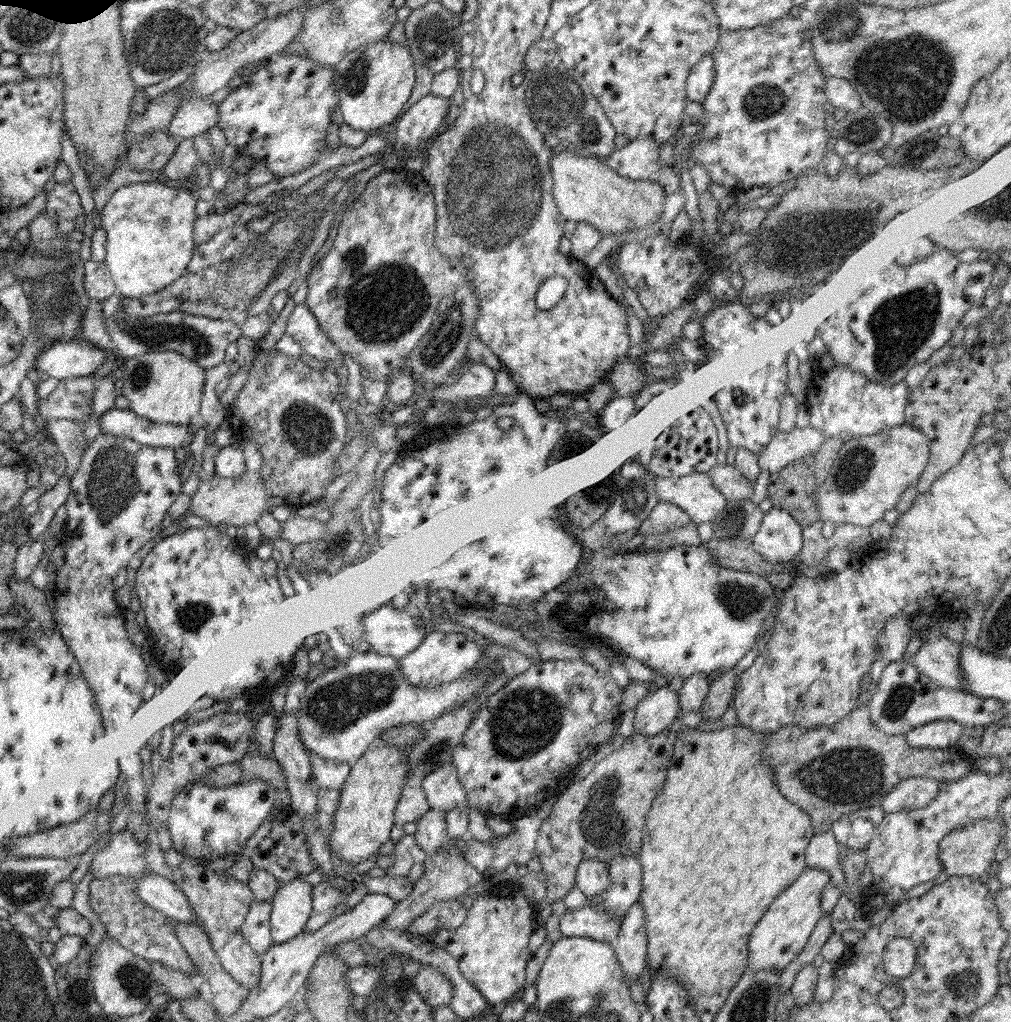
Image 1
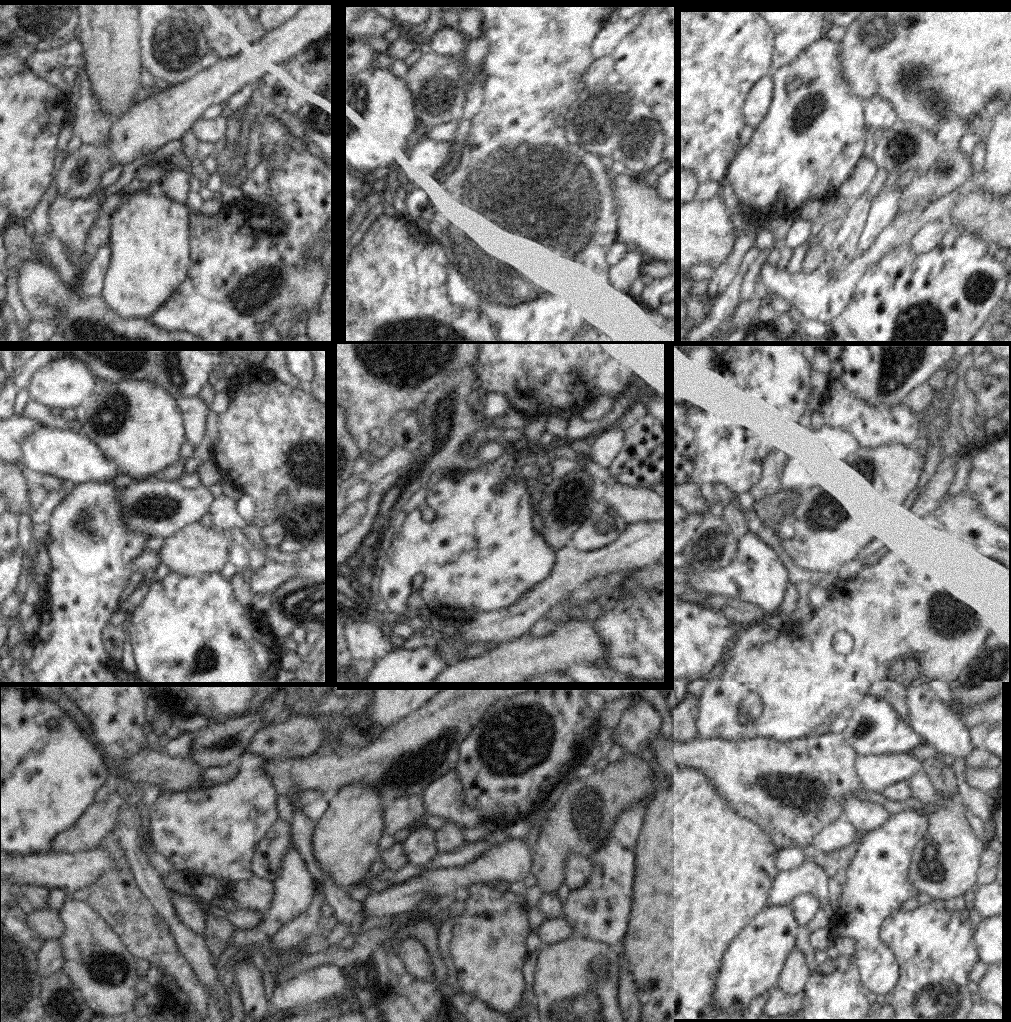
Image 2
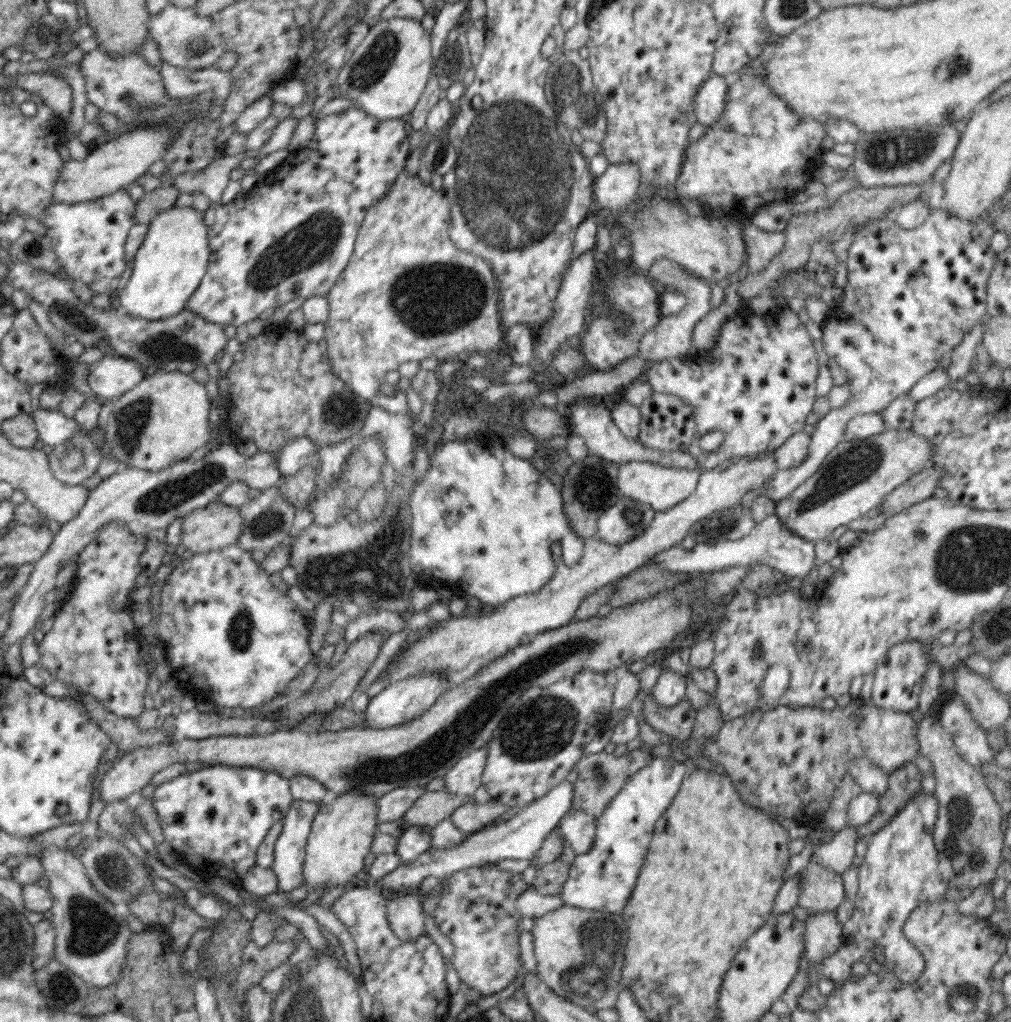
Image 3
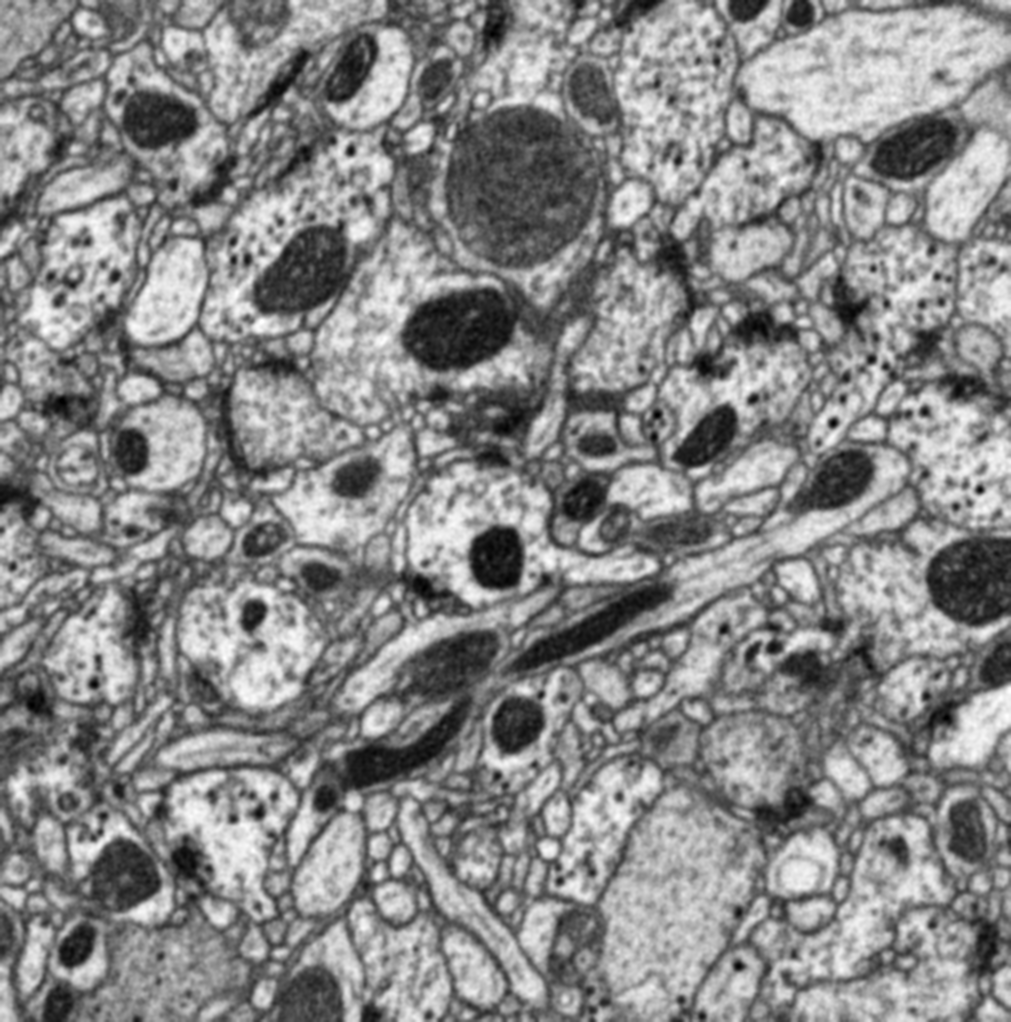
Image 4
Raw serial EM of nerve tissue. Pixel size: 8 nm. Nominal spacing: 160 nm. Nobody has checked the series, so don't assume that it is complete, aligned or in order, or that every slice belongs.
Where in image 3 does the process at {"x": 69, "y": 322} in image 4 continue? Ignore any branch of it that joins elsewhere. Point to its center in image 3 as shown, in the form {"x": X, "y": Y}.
{"x": 90, "y": 237}

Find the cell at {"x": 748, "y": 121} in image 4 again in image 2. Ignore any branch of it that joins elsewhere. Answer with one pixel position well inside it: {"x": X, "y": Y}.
{"x": 759, "y": 100}

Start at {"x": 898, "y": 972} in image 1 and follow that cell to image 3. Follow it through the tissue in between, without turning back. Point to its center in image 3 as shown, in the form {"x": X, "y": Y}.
{"x": 901, "y": 868}

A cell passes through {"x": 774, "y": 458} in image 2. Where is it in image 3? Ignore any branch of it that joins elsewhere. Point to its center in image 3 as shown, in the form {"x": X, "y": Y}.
{"x": 791, "y": 454}

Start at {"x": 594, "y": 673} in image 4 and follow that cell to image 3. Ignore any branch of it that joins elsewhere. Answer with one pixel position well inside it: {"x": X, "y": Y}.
{"x": 678, "y": 722}

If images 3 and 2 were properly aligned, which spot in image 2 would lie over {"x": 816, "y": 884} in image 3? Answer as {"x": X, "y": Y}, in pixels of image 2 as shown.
{"x": 795, "y": 894}

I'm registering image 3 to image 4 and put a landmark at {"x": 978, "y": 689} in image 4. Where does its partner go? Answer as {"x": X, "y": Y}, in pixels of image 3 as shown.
{"x": 974, "y": 667}

